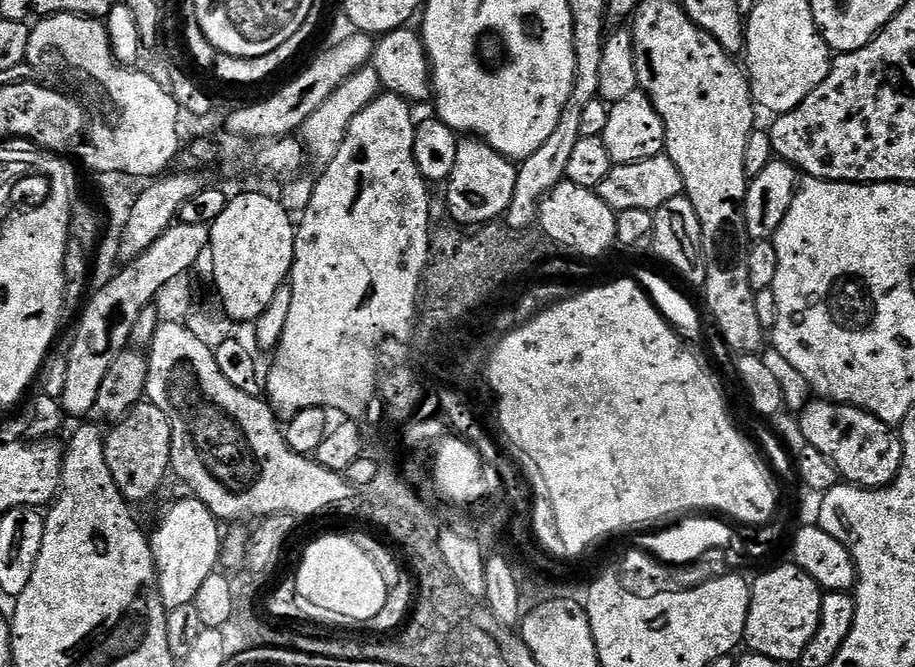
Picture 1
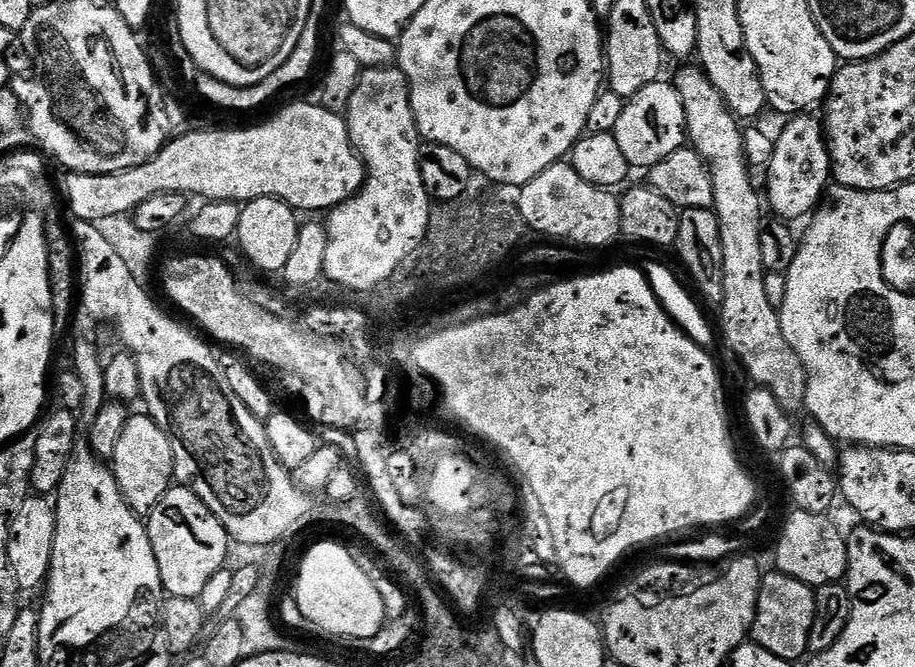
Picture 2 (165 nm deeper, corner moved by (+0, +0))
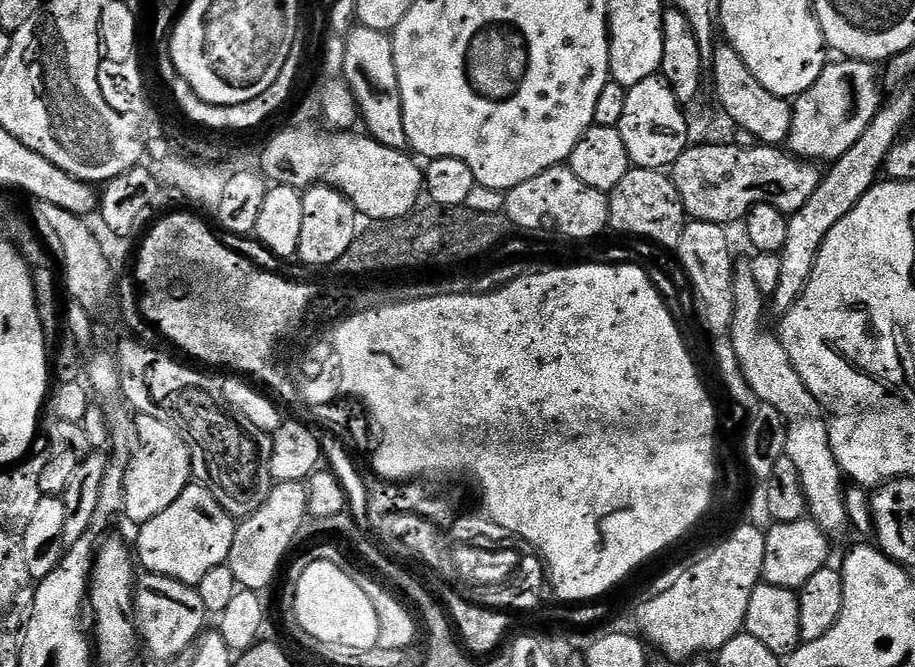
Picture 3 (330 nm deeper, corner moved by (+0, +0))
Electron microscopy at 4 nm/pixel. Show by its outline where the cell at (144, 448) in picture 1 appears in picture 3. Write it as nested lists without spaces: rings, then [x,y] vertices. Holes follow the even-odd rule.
[[[159,415],[140,416],[134,420],[134,447],[128,458],[128,469],[124,471],[126,486],[124,487],[123,515],[129,516],[136,526],[150,522],[154,514],[162,514],[182,490],[192,480],[192,467],[188,448],[184,439],[175,428]]]

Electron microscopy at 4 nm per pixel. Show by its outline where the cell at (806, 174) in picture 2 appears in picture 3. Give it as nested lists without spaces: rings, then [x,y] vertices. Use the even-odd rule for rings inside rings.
[[[847,58],[837,59],[824,65],[822,74],[810,90],[806,90],[802,95],[795,97],[792,109],[792,129],[786,141],[787,151],[797,158],[803,158],[813,162],[831,162],[846,154],[858,138],[870,126],[873,118],[880,113],[882,99],[880,100],[880,76],[876,73],[877,65],[867,60],[849,60]]]

